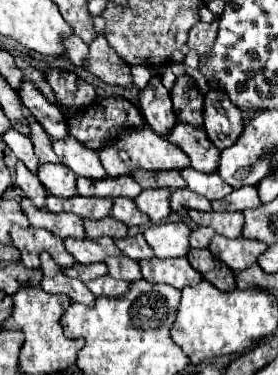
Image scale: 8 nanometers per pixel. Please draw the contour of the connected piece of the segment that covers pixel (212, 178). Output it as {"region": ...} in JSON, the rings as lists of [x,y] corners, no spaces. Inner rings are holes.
{"region":[[[182,168],[180,174],[186,180],[190,190],[206,196],[208,200],[218,200],[218,198],[224,198],[232,192],[232,188],[218,176],[218,172],[206,174],[206,172],[198,172],[194,168]]]}

